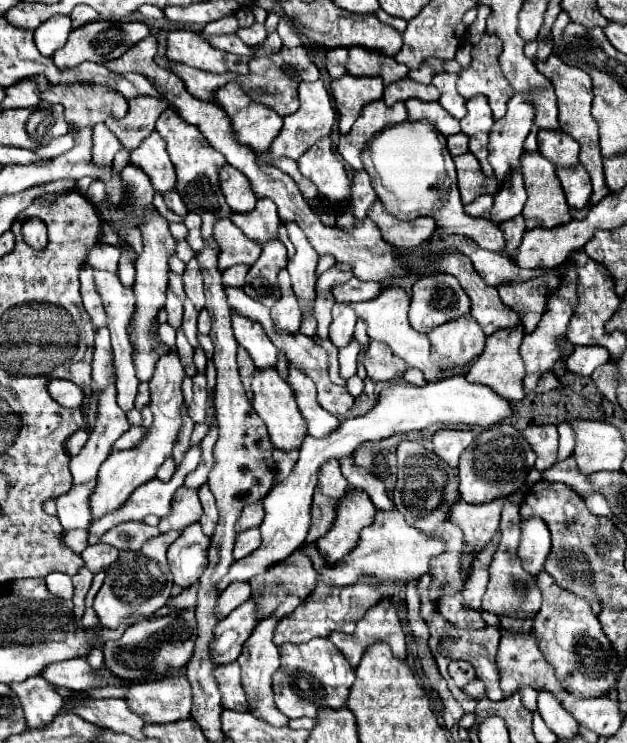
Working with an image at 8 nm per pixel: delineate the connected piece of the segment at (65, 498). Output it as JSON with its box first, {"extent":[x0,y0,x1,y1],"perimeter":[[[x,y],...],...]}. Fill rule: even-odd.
{"extent":[57,484,93,530],"perimeter":[[[85,484],[85,488],[73,488],[71,492],[57,498],[59,522],[65,530],[89,526],[89,508],[85,500],[89,498],[91,490],[93,490],[93,484]]]}

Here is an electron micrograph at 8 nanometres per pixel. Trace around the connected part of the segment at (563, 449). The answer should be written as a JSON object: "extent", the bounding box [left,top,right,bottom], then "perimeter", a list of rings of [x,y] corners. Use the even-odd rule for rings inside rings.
{"extent":[557,422,575,460],"perimeter":[[[561,422],[557,428],[559,428],[559,460],[565,460],[565,456],[569,456],[569,452],[573,452],[575,448],[575,434],[569,422]]]}

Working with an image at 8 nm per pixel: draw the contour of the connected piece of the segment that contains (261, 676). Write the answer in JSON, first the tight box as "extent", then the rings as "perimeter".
{"extent":[237,616,289,726],"perimeter":[[[275,616],[263,618],[255,626],[251,636],[245,640],[243,652],[237,658],[237,662],[241,666],[241,682],[243,682],[245,694],[249,696],[249,704],[251,704],[253,716],[261,716],[261,720],[265,720],[265,722],[269,722],[273,726],[287,726],[289,720],[273,704],[273,682],[271,682],[271,676],[279,668],[279,648],[273,644],[275,626],[277,626],[277,618]]]}

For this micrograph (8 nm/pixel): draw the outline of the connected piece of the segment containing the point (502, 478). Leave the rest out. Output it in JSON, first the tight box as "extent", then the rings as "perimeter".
{"extent":[459,422,535,504],"perimeter":[[[499,422],[489,430],[483,430],[461,454],[459,462],[461,500],[469,504],[483,504],[513,494],[525,484],[525,476],[533,464],[535,464],[535,452],[531,450],[523,434],[513,424]]]}

